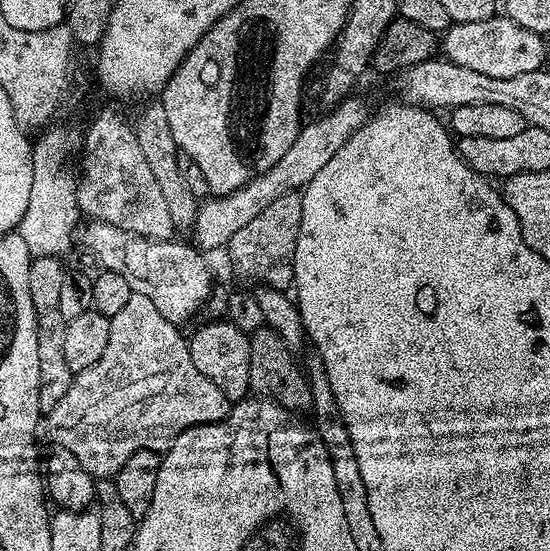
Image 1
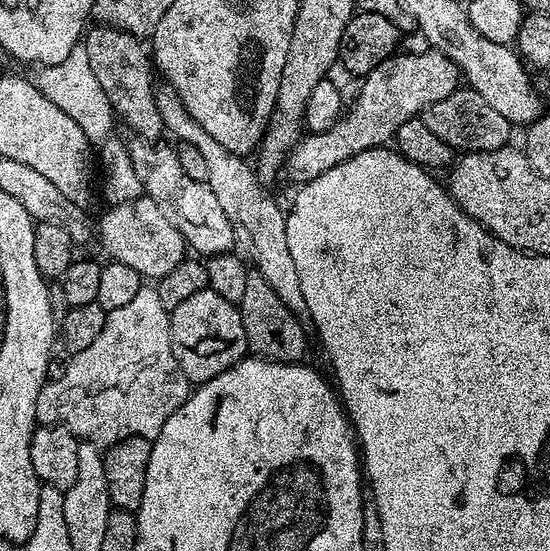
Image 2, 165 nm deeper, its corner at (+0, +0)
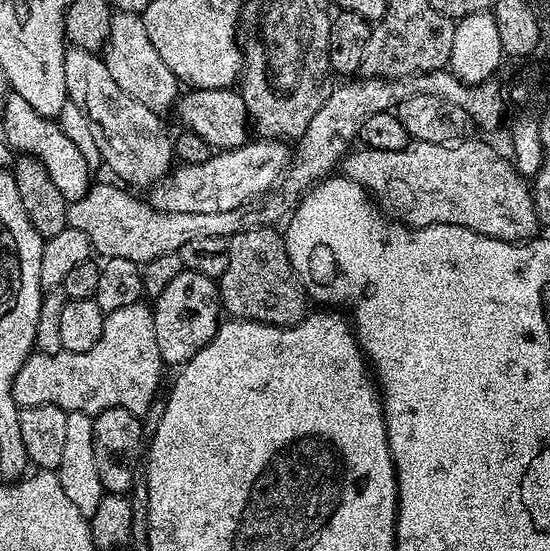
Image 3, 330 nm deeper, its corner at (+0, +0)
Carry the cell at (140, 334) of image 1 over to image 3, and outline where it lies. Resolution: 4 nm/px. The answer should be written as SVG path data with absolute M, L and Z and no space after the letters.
M141 302L134 306L122 306L122 310L114 310L105 315L102 338L98 338L94 350L82 354L61 350L57 356L33 351L26 363L18 370L12 393L19 409L53 404L63 412L81 412L93 418L107 408L125 408L137 414L144 414L144 411L156 400L156 391L160 388L160 375L164 371L166 365L160 359L158 338L154 338L152 309L147 303Z

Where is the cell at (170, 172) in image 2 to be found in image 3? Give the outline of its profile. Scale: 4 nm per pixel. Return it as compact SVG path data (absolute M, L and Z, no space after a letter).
M68 46L64 50L64 65L68 99L77 104L89 120L103 167L109 168L117 176L113 176L117 181L133 189L148 190L159 184L174 168L174 140L171 135L168 137L160 121L163 119L142 106L138 98L130 98L130 94L114 82L103 55Z

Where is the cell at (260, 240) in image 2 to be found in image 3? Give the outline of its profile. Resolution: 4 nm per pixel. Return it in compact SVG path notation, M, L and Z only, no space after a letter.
M113 11L110 34L102 49L102 55L114 82L118 82L118 86L122 86L122 90L126 90L130 98L138 98L142 106L154 113L164 114L168 107L171 109L177 103L182 85L170 70L170 66L162 62L162 54L154 50L154 45L146 35L144 21L137 13Z

